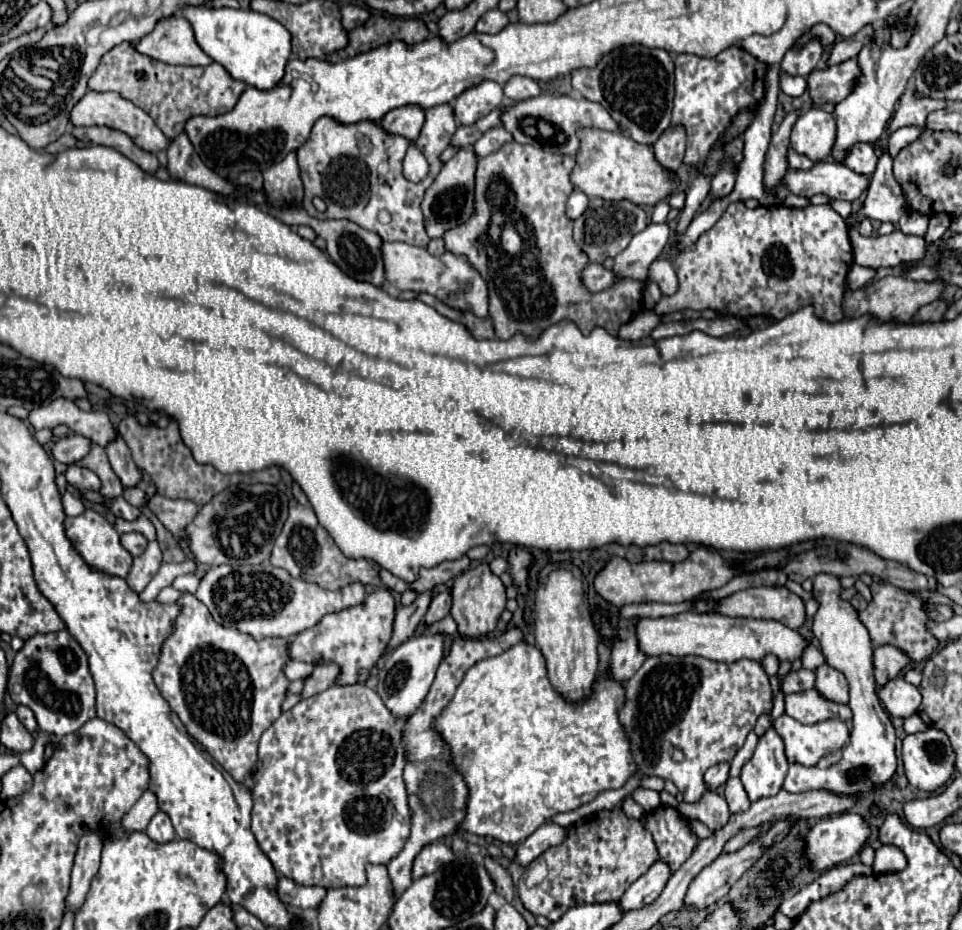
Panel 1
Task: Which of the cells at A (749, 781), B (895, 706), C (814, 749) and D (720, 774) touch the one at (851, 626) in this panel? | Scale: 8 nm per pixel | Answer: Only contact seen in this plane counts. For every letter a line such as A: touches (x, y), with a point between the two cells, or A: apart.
A: touches (785, 775)
B: touches (882, 703)
C: touches (802, 764)
D: apart

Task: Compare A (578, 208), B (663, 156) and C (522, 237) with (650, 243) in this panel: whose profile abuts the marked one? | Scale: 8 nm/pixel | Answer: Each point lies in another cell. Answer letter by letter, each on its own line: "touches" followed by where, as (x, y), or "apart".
A: apart
B: apart
C: touches (631, 278)

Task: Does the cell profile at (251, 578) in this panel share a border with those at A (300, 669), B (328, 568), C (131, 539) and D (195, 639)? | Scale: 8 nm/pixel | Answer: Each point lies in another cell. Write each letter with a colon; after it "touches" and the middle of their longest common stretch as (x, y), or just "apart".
A: apart
B: touches (315, 582)
C: apart
D: touches (251, 635)

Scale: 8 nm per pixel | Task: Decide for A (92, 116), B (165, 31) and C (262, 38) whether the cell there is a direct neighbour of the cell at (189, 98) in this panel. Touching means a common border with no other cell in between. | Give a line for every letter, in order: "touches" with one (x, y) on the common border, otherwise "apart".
A: touches (135, 106)
B: touches (168, 62)
C: touches (229, 72)

